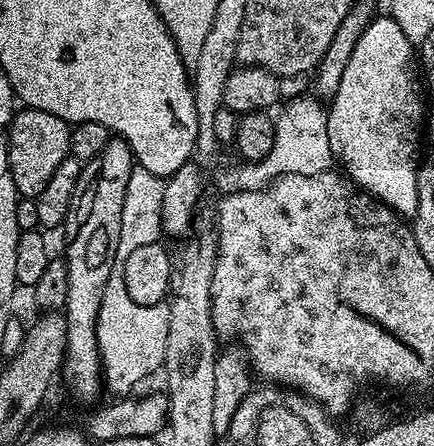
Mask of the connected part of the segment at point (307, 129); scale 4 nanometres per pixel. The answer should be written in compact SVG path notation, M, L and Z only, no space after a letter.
M318 96L295 97L287 106L284 104L278 110L274 118L275 138L273 139L273 151L265 155L261 160L254 163L240 164L240 169L231 169L228 173L223 173L219 177L219 185L223 191L235 191L238 189L254 189L256 186L262 187L275 180L276 177L284 177L287 173L297 175L317 175L326 173L332 168L333 158L329 147L329 127L327 126L327 109L324 102Z

